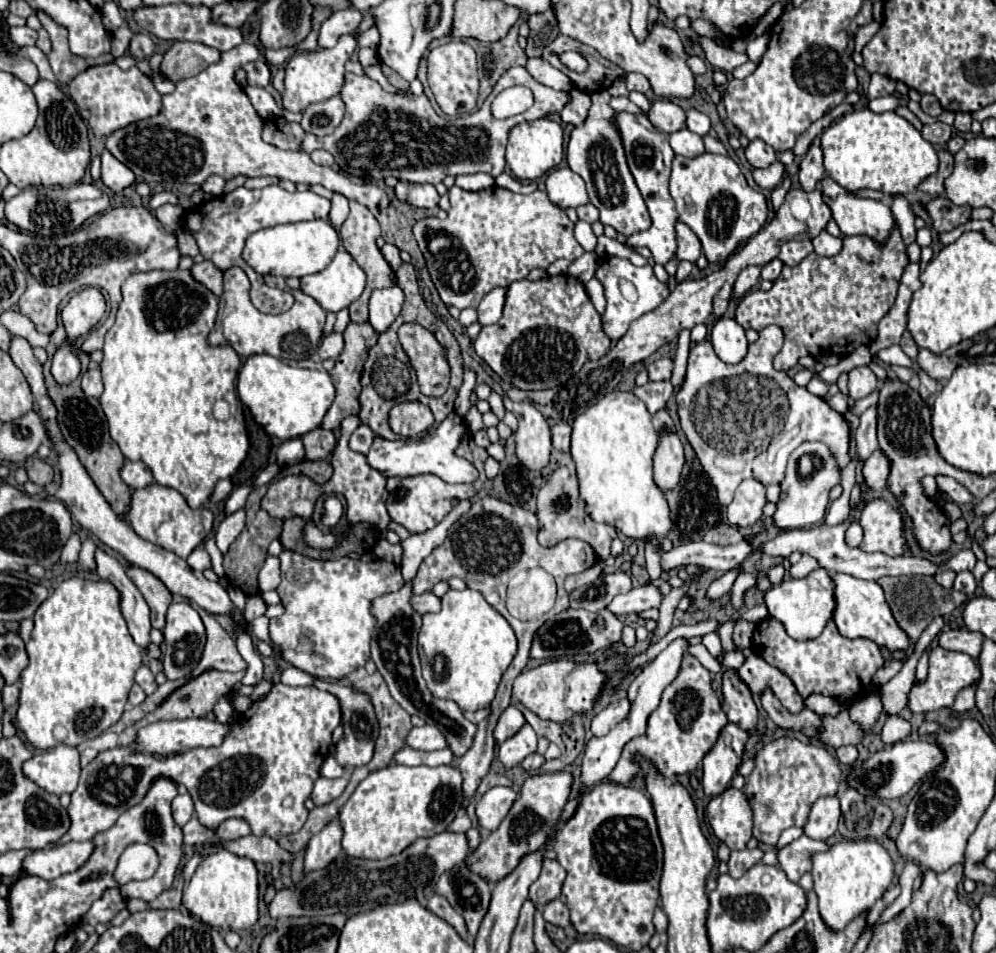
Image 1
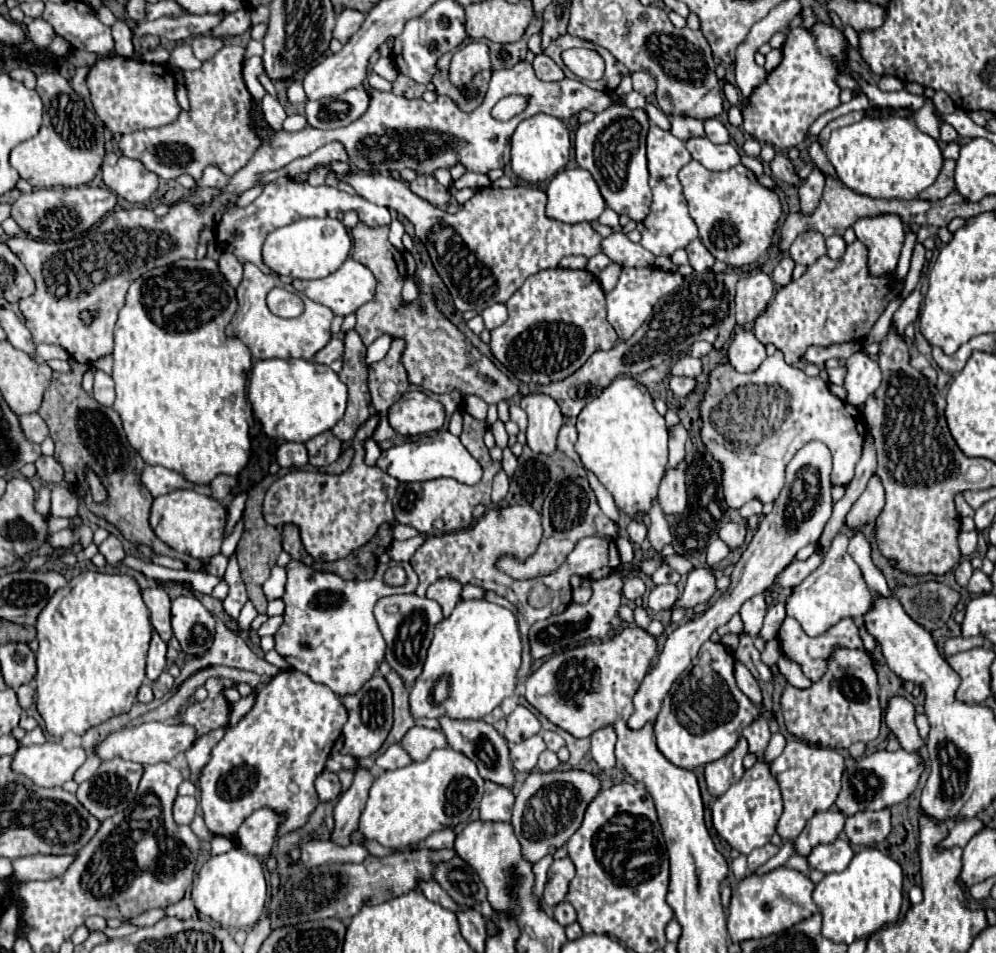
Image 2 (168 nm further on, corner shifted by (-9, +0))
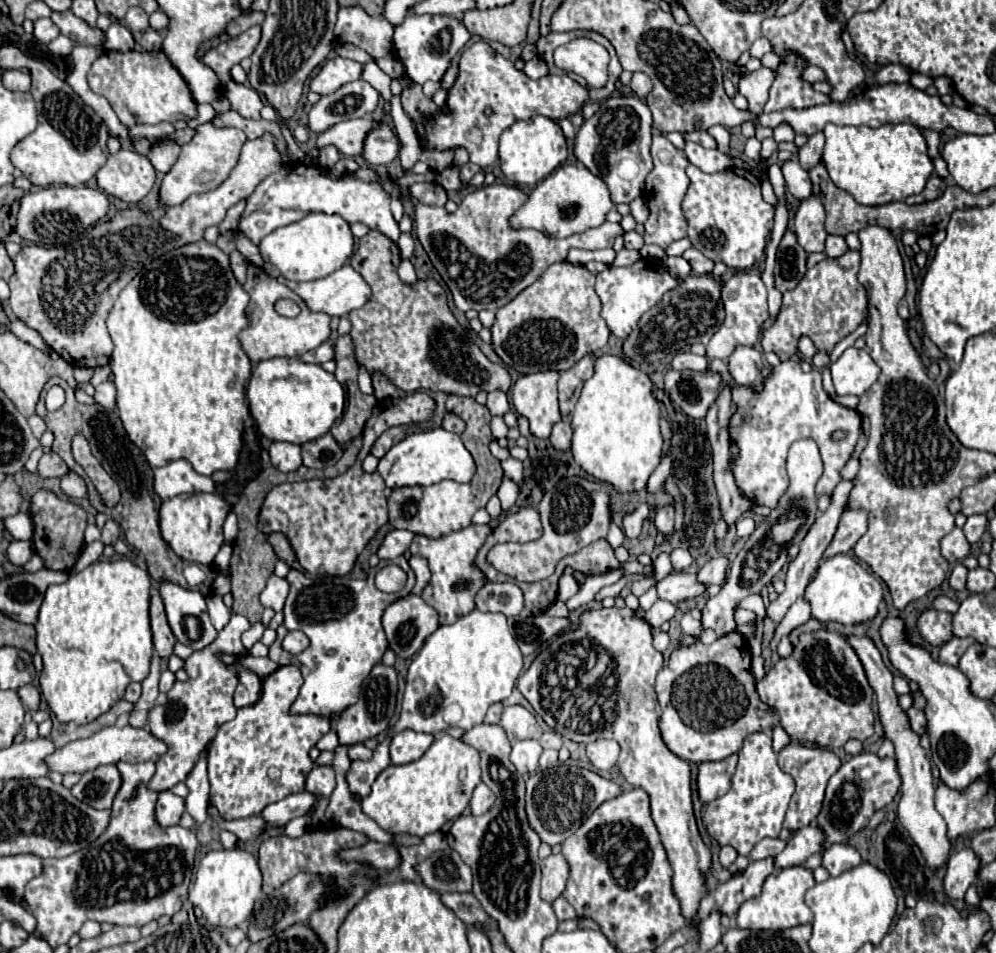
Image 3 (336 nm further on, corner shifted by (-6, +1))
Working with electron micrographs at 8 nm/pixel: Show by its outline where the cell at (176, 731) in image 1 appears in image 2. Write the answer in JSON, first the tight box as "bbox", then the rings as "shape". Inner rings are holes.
{"bbox":[94,721,196,765],"shape":[[[152,721],[152,723],[142,723],[138,727],[124,727],[116,733],[106,735],[96,747],[94,753],[100,759],[126,759],[126,761],[134,761],[140,765],[154,765],[160,761],[172,761],[178,753],[184,753],[186,749],[190,749],[190,745],[194,745],[196,741],[196,731],[190,725],[176,725],[176,723],[162,723],[162,721]]]}

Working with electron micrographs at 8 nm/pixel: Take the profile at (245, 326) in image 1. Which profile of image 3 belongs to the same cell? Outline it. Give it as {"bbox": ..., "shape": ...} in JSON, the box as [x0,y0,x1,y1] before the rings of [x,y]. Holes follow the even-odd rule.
{"bbox":[239,264,331,362],"shape":[[[249,264],[247,268],[247,282],[243,284],[245,292],[251,296],[249,306],[247,306],[247,318],[251,320],[247,324],[245,330],[241,330],[239,340],[241,346],[245,350],[245,354],[249,356],[251,362],[261,362],[261,360],[269,360],[275,356],[289,356],[289,358],[299,358],[305,352],[317,348],[321,342],[325,342],[329,338],[329,322],[331,316],[325,312],[313,312],[307,308],[307,304],[295,294],[291,292],[285,284],[279,284],[275,278],[271,278],[263,268]],[[277,298],[291,298],[299,304],[301,314],[297,318],[283,318],[273,310],[273,304]]]}

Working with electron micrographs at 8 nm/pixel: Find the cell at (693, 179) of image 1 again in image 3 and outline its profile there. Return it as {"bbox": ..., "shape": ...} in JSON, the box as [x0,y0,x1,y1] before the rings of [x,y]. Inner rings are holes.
{"bbox":[683,164,773,270],"shape":[[[691,164],[687,166],[687,176],[689,176],[689,188],[683,200],[683,214],[689,224],[687,230],[689,230],[691,244],[713,262],[723,262],[733,270],[751,268],[763,256],[767,238],[771,236],[773,230],[773,206],[763,200],[759,178],[751,170],[743,170],[743,168],[727,168],[723,172],[705,174]]]}

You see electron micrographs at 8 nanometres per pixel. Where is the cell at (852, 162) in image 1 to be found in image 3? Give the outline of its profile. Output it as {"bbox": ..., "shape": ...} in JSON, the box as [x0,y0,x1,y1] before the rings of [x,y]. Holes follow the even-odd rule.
{"bbox":[823,124,933,206],"shape":[[[827,124],[823,132],[823,164],[831,180],[847,190],[859,204],[881,206],[919,194],[933,172],[927,142],[913,124],[885,124],[879,128]]]}

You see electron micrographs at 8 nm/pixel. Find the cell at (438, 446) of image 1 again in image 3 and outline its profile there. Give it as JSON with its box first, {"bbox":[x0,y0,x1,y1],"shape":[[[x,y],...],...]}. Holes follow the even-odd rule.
{"bbox":[379,428,475,488],"shape":[[[443,428],[411,434],[399,444],[395,444],[381,460],[379,460],[379,474],[383,476],[389,488],[403,488],[403,486],[431,486],[445,478],[455,482],[469,482],[475,474],[475,462],[467,448],[463,446],[461,438],[453,432]]]}

